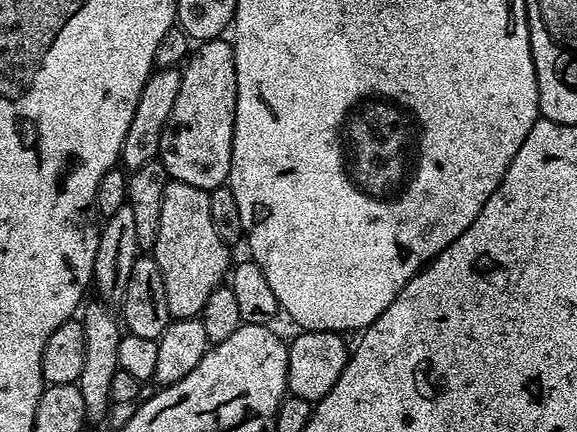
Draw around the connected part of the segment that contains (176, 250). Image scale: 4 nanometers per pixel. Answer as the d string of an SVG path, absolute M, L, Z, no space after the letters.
M169 179L162 194L162 218L158 218L158 238L154 259L162 270L166 282L166 306L172 320L199 317L206 298L225 283L230 272L229 245L218 238L214 222L210 219L210 198L198 186Z

